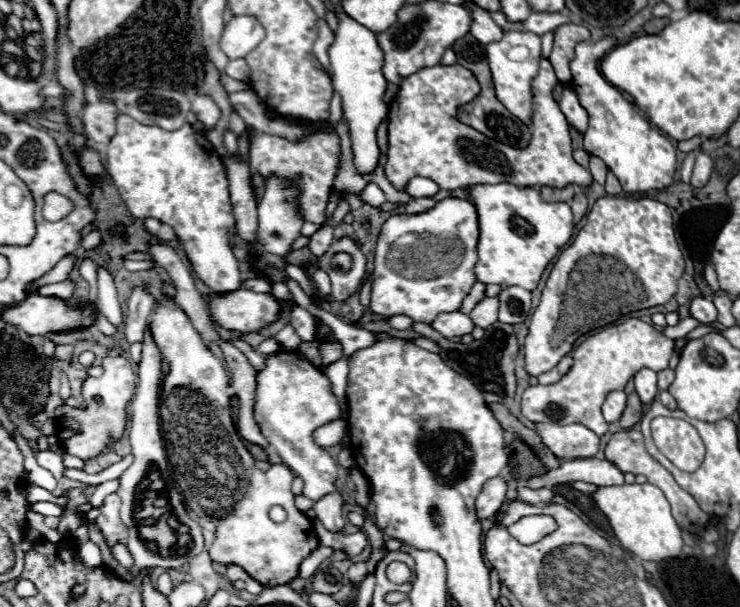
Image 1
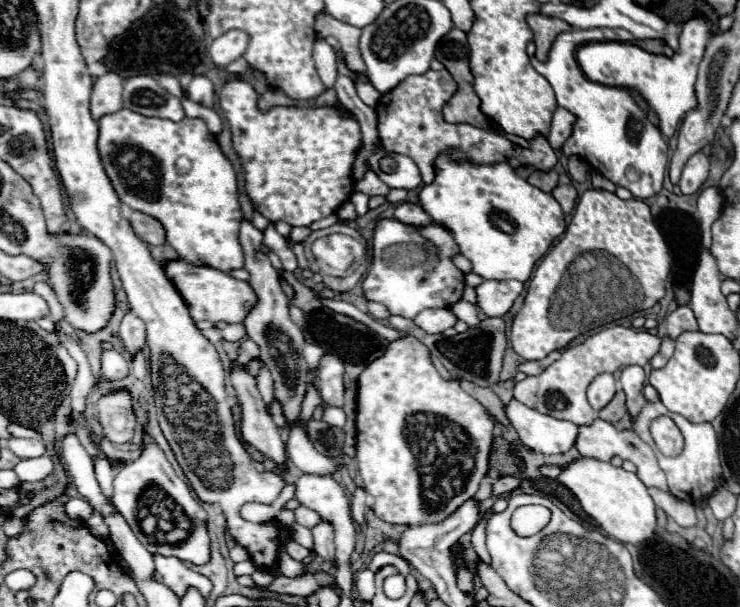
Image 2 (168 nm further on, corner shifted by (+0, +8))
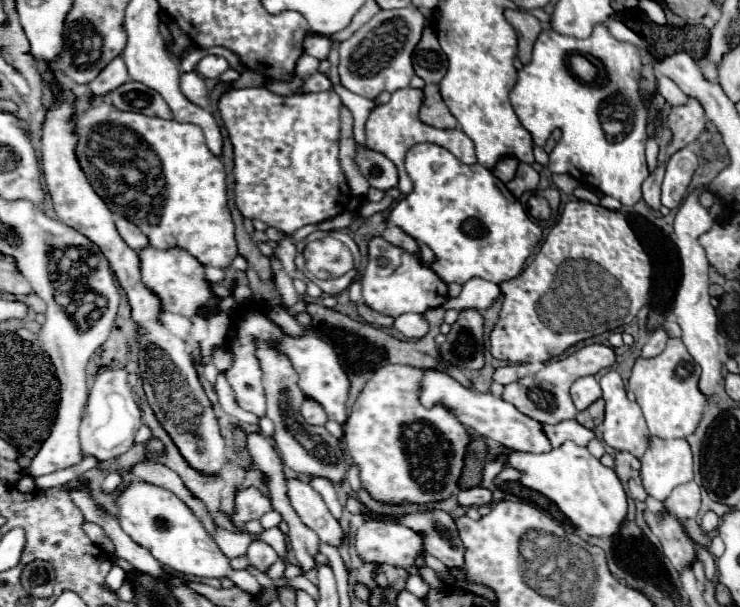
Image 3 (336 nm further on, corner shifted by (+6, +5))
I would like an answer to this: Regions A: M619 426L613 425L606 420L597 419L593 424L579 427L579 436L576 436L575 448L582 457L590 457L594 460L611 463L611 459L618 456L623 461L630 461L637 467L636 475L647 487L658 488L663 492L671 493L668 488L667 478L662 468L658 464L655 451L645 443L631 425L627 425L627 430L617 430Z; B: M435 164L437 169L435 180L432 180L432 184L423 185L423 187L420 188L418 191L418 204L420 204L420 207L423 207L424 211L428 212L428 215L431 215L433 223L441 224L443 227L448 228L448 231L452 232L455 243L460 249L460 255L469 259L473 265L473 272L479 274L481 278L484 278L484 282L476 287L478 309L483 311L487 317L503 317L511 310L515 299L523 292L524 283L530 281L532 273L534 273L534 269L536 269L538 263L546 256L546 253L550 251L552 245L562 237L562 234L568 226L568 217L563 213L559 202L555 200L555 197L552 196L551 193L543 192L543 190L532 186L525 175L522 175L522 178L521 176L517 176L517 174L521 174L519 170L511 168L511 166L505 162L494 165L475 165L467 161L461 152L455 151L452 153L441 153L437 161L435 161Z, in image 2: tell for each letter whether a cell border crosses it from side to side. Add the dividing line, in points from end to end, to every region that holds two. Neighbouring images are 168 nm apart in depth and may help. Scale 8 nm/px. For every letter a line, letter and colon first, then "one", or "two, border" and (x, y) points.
A: one
B: two, border (484, 280), (487, 278), (514, 278), (519, 279), (523, 283)

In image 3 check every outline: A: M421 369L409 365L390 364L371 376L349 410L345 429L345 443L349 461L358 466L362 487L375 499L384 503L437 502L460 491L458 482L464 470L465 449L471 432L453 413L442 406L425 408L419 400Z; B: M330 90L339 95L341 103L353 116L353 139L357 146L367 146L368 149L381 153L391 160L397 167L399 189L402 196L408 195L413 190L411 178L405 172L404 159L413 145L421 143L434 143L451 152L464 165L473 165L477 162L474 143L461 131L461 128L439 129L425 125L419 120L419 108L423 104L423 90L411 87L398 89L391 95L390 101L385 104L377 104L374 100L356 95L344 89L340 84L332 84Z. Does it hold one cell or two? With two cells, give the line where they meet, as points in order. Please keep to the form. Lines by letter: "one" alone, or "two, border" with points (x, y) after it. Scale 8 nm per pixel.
A: one
B: two, border (376, 105), (368, 113), (364, 122), (366, 145)

